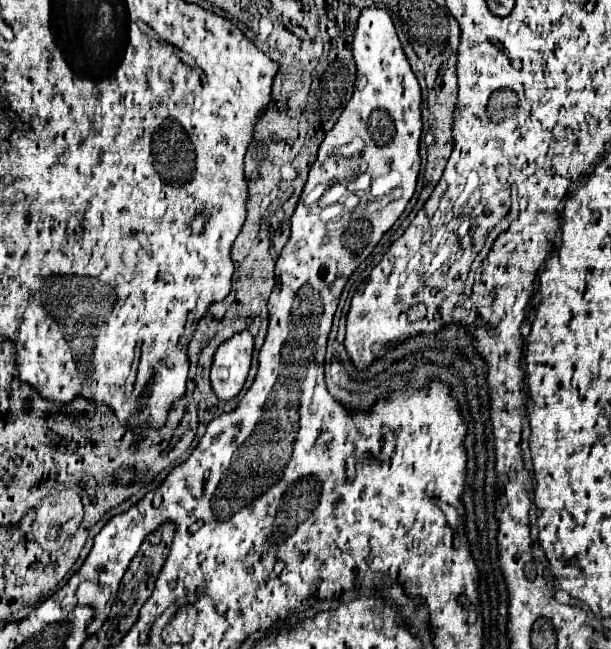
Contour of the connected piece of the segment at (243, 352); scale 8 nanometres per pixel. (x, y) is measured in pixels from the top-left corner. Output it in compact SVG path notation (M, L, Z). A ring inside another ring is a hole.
M248 331L234 333L218 347L210 373L212 389L218 399L228 401L240 393L250 369L252 349L254 339Z

